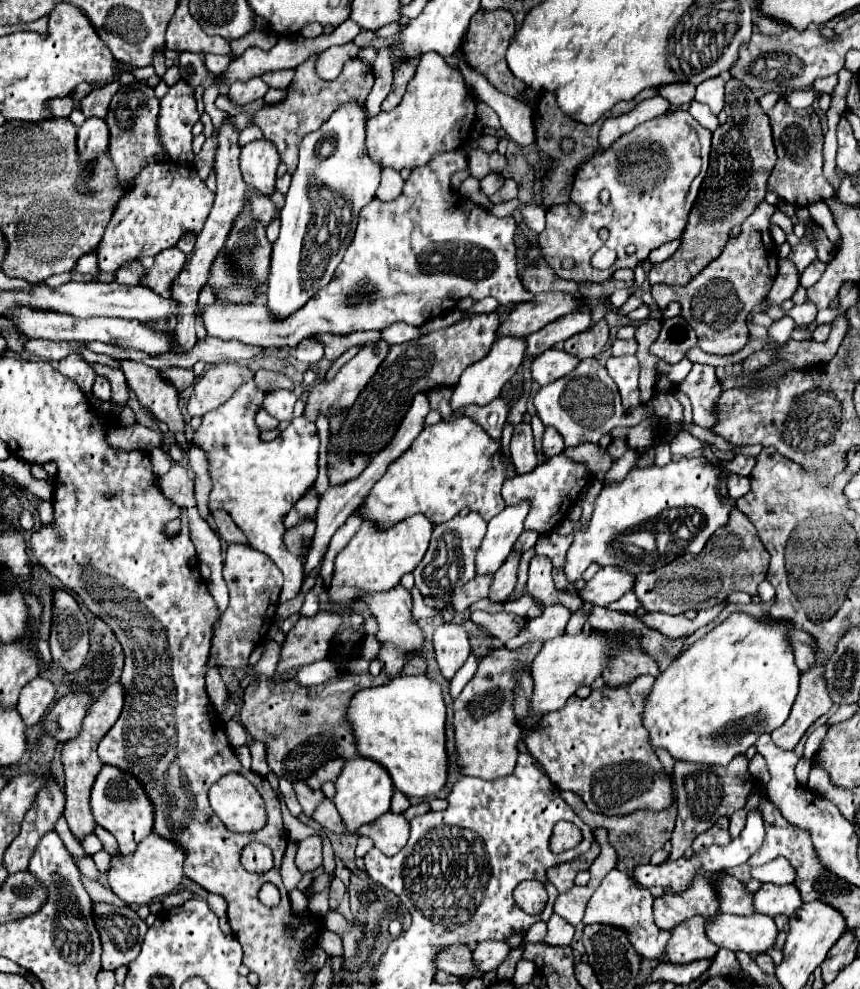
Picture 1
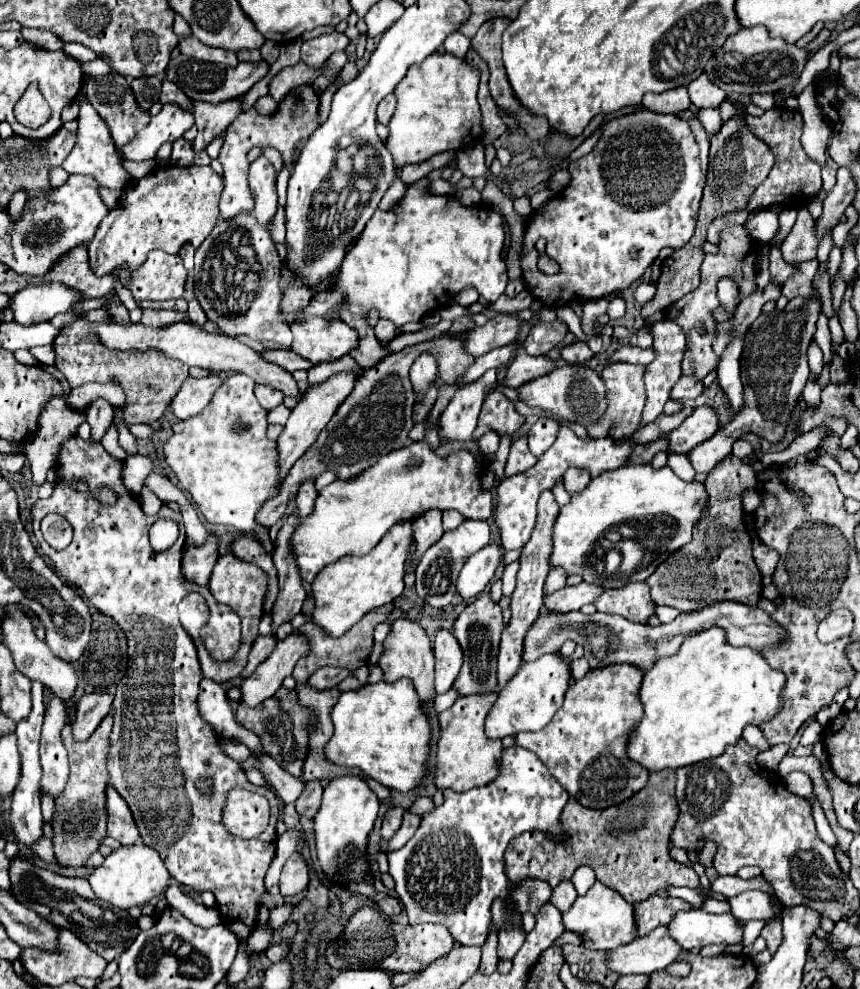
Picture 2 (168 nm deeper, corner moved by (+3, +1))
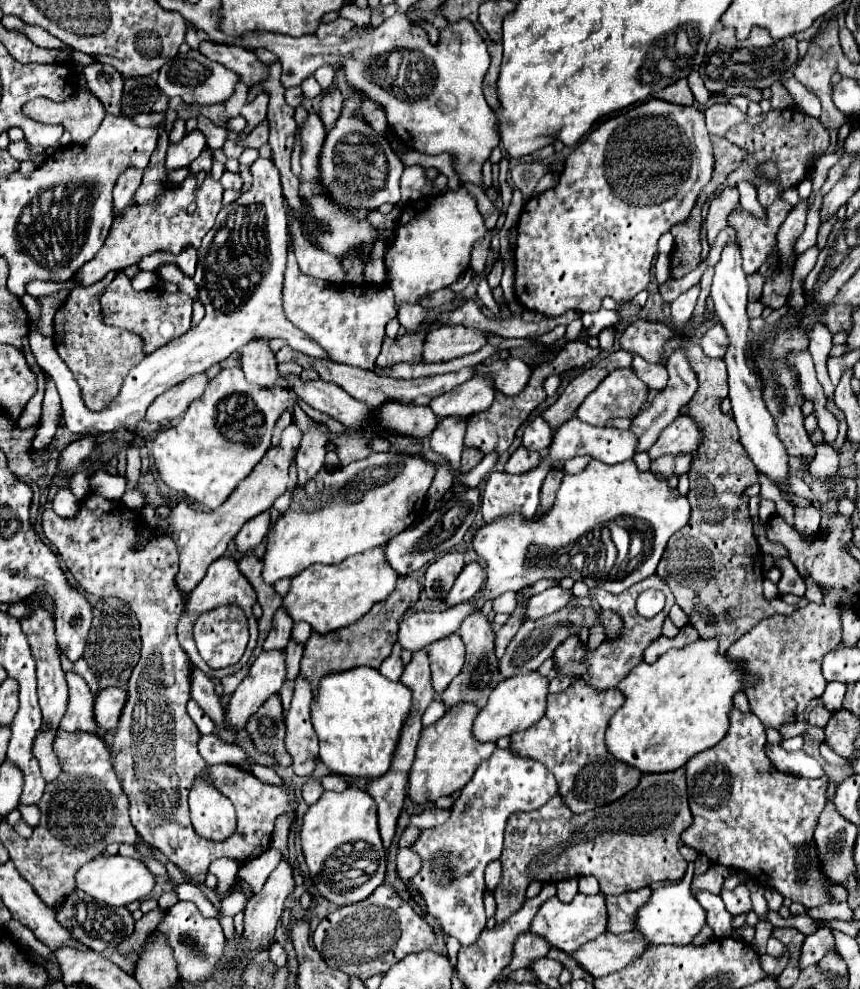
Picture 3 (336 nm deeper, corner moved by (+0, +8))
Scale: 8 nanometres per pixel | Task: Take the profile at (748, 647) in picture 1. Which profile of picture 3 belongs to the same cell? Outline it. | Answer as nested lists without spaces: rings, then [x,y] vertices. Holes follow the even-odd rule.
[[[697,639],[681,649],[669,649],[655,663],[639,663],[617,689],[625,695],[623,707],[607,727],[607,749],[641,773],[677,771],[693,755],[715,747],[729,731],[733,697],[745,693],[747,669],[717,649],[719,641]]]

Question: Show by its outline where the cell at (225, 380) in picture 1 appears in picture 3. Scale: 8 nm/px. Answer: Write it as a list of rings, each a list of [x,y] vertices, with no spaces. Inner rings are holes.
[[[205,373],[193,375],[179,385],[167,389],[167,393],[161,393],[147,409],[145,419],[149,423],[163,423],[179,419],[193,401],[197,401],[203,395],[203,389],[207,389],[209,377]]]

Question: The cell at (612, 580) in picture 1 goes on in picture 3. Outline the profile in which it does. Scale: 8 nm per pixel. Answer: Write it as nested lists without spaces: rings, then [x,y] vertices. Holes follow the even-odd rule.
[[[551,587],[539,595],[533,595],[527,603],[527,619],[539,619],[539,617],[545,617],[545,615],[551,615],[563,607],[569,605],[573,597],[573,591],[571,589],[563,589],[563,587]]]

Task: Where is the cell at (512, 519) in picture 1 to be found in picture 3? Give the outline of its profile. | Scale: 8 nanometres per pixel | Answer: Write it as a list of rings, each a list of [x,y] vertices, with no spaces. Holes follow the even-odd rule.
[[[471,561],[465,565],[465,569],[459,573],[453,589],[447,595],[447,603],[449,605],[457,605],[463,601],[471,601],[479,595],[479,591],[483,589],[483,581],[485,581],[485,569],[483,563],[479,561]]]

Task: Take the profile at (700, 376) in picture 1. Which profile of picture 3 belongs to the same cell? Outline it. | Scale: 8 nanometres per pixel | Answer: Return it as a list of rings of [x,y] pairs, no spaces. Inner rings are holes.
[[[635,355],[633,367],[635,367],[635,371],[639,373],[639,377],[641,377],[651,389],[661,391],[661,389],[667,387],[667,371],[665,371],[665,367],[659,367],[659,363],[653,365],[653,363],[645,361],[643,357]]]

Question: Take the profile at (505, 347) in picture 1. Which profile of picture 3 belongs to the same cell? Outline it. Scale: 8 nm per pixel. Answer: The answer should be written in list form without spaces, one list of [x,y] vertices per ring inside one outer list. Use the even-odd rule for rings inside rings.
[[[443,417],[431,433],[431,447],[443,455],[453,469],[461,469],[461,451],[467,431],[467,419]]]

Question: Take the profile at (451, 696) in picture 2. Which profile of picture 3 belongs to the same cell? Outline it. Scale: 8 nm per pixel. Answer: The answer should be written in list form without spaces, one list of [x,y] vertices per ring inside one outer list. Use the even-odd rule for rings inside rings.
[[[435,699],[429,707],[427,707],[427,711],[425,711],[425,715],[423,715],[423,725],[427,727],[427,725],[431,725],[431,723],[435,723],[443,713],[447,711],[447,707],[445,707],[445,703],[441,701],[441,699]]]

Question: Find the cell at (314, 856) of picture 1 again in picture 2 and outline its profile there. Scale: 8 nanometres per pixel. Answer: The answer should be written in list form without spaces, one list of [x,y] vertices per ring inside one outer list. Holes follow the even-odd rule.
[[[292,854],[280,874],[280,894],[286,896],[294,896],[298,892],[302,892],[308,886],[308,868],[306,868],[306,860],[300,854]]]

